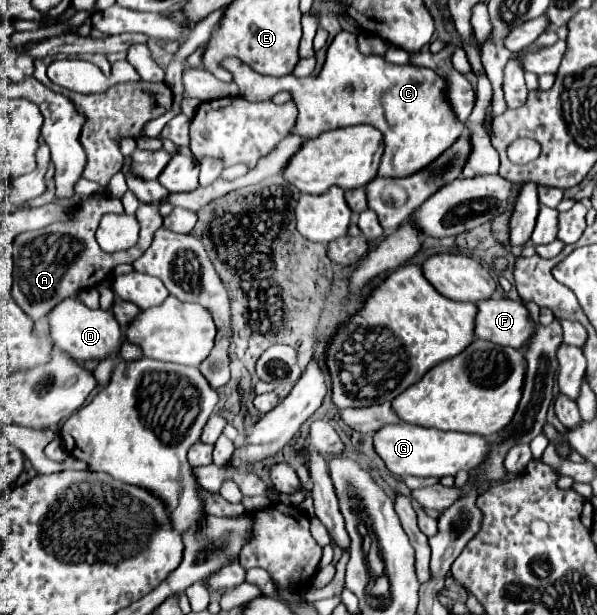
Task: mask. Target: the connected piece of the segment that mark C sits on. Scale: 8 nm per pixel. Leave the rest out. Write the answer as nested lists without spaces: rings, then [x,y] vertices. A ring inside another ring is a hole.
[[[340,31],[328,47],[326,63],[318,77],[264,77],[250,67],[230,59],[232,81],[222,83],[204,67],[186,67],[184,97],[192,95],[200,101],[210,101],[228,95],[240,95],[244,99],[268,101],[278,91],[290,91],[298,105],[298,121],[292,133],[304,139],[316,137],[322,131],[366,123],[378,127],[384,133],[386,151],[378,169],[380,177],[408,177],[436,161],[464,131],[462,123],[456,123],[452,109],[444,103],[444,81],[428,67],[418,65],[394,65],[382,55],[362,55],[356,47],[356,33]]]

